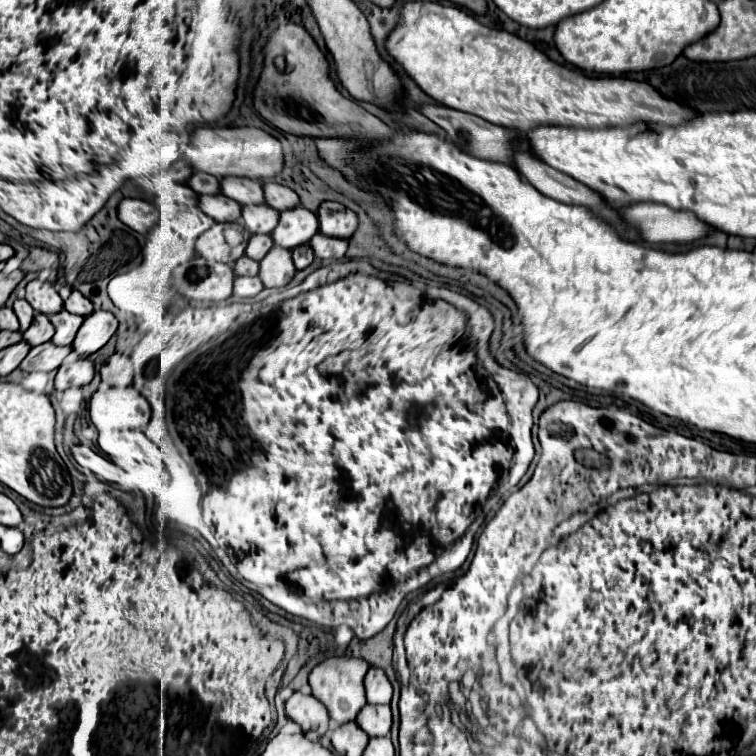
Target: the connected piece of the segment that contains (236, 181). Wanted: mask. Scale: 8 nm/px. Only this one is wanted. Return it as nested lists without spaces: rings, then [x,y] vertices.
[[[226,177],[220,181],[222,193],[240,205],[260,205],[264,203],[264,193],[262,185],[254,179],[246,177]]]

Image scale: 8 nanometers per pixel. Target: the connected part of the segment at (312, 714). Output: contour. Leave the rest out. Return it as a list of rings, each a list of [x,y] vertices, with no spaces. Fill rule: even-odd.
[[[292,693],[292,697],[286,701],[286,715],[302,725],[304,731],[316,731],[320,735],[328,729],[328,711],[322,707],[314,695],[302,695]]]

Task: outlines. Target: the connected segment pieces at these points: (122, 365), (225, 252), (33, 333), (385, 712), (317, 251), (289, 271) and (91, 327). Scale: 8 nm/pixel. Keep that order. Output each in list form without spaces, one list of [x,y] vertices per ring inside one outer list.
[[[114,353],[110,357],[110,375],[108,375],[108,361],[100,369],[102,381],[112,387],[130,387],[132,385],[132,363],[126,355]]]
[[[216,223],[206,233],[202,233],[196,241],[196,251],[198,251],[198,255],[202,255],[206,259],[214,259],[214,261],[222,261],[226,265],[232,265],[232,263],[238,261],[238,257],[244,255],[250,233],[244,229],[244,241],[240,245],[232,247],[224,239],[224,233],[222,233],[224,227],[226,227],[224,223]]]
[[[36,313],[32,325],[24,331],[24,341],[28,345],[36,347],[36,345],[42,345],[42,343],[50,341],[52,335],[54,335],[54,325],[50,323],[50,319],[42,313]]]
[[[366,703],[366,707],[362,707],[362,713],[358,713],[356,721],[370,737],[384,737],[390,733],[392,725],[390,705]]]
[[[316,233],[310,239],[310,245],[314,249],[314,255],[320,257],[320,259],[342,259],[346,255],[346,249],[348,249],[346,239],[328,237],[328,235],[322,235],[322,233]]]
[[[274,245],[270,253],[260,261],[260,273],[264,287],[284,287],[294,277],[296,267],[292,261],[292,253]]]
[[[94,311],[82,323],[72,347],[78,355],[92,355],[104,347],[118,329],[118,319],[108,311]]]

